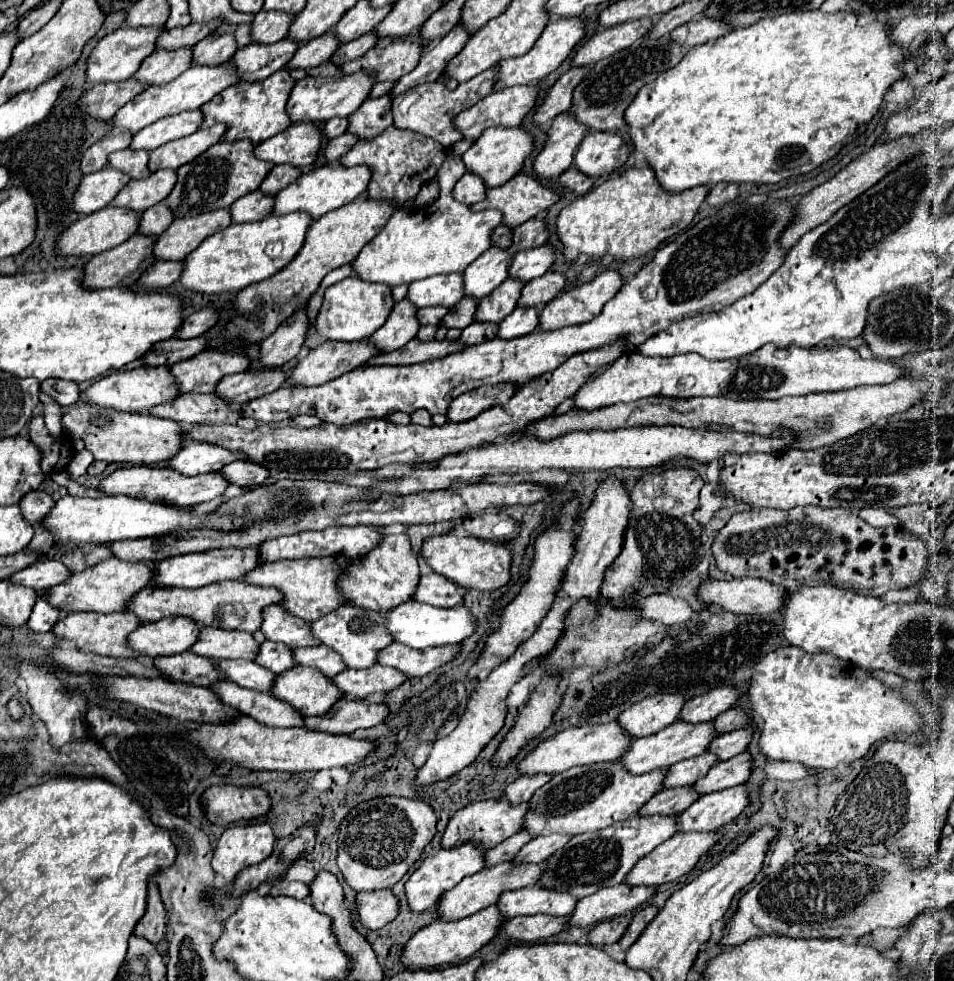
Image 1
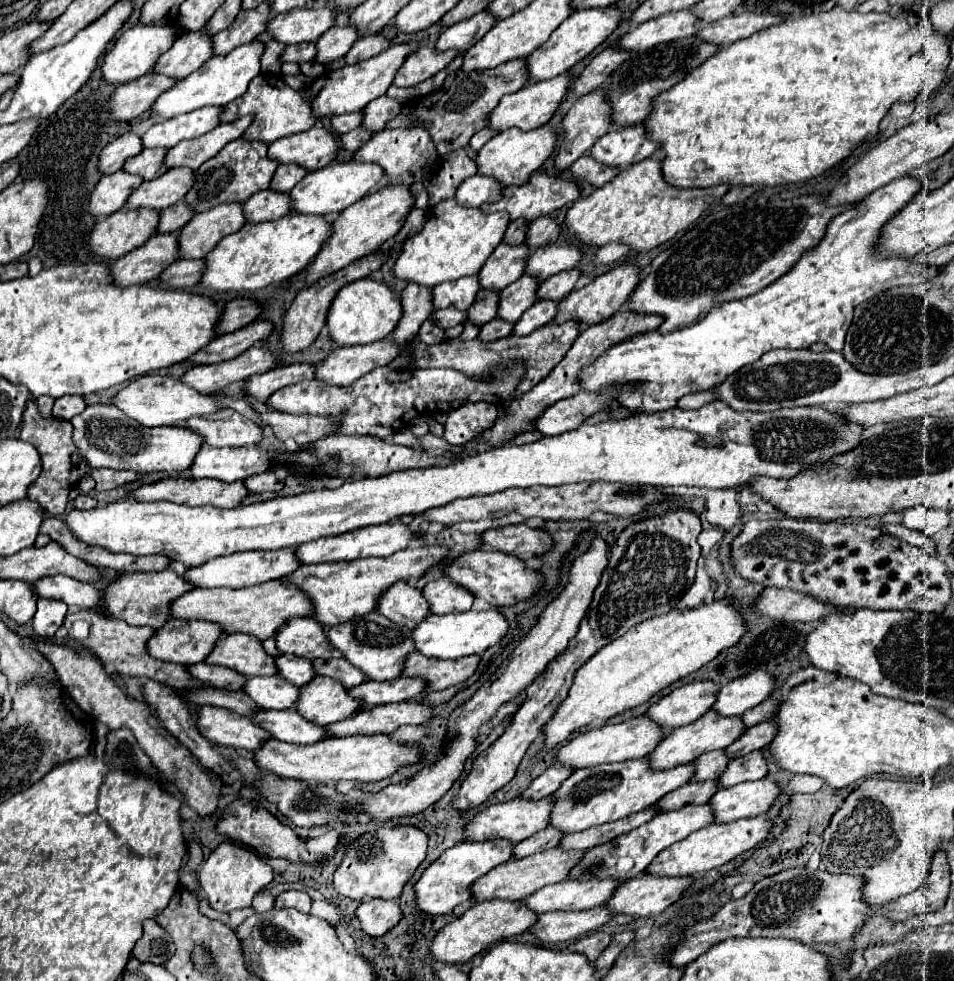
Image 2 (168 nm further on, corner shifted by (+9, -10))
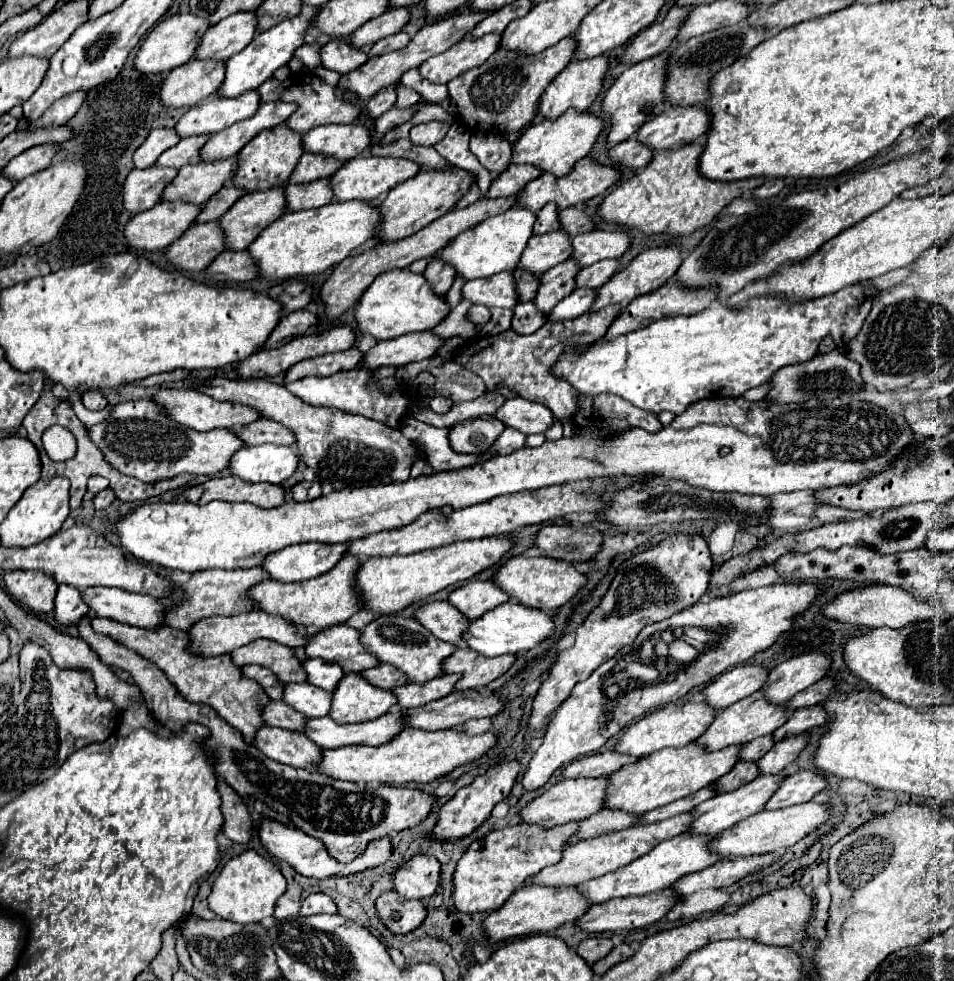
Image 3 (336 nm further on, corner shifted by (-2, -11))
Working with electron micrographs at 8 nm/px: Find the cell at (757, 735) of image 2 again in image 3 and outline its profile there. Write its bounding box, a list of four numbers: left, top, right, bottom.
[772,706,826,742]

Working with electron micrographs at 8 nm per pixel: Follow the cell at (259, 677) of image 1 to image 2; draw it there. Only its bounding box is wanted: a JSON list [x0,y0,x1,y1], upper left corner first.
[245,675,299,709]

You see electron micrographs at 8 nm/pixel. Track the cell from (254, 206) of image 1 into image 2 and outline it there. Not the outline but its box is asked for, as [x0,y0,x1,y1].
[243,189,291,223]

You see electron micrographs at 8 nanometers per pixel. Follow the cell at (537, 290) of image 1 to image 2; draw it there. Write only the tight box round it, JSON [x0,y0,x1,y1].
[537,269,581,301]

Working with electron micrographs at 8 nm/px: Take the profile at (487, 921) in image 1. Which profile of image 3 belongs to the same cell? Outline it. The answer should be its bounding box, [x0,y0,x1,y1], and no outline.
[482,886,588,942]

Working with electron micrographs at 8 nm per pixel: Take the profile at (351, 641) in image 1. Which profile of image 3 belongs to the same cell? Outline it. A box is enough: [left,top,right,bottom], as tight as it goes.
[360,616,456,682]

